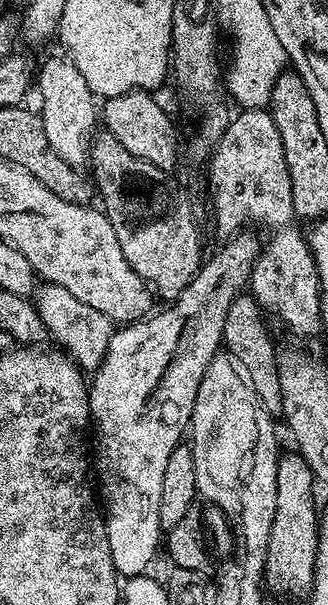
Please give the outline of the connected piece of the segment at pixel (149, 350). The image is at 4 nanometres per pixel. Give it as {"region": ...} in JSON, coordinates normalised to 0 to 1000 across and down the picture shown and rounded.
{"region":[[[735,380],[720,387],[695,392],[683,398],[686,403],[649,425],[628,428],[591,455],[588,463],[555,479],[540,494],[524,498],[503,511],[476,522],[457,521],[451,526],[409,529],[378,539],[360,540],[348,547],[345,555],[332,560],[326,572],[326,585],[314,592],[314,598],[296,607],[296,613],[280,617],[271,643],[271,686],[277,689],[277,707],[290,716],[296,712],[296,754],[290,747],[290,793],[308,798],[308,813],[302,807],[302,820],[314,828],[314,858],[320,874],[326,876],[326,902],[338,902],[338,929],[351,936],[360,954],[390,955],[396,952],[439,952],[457,944],[454,931],[479,919],[479,906],[497,899],[497,874],[485,863],[485,821],[497,810],[497,782],[509,772],[509,757],[521,757],[521,744],[534,744],[540,736],[555,732],[558,722],[567,719],[576,706],[576,693],[588,683],[595,671],[595,658],[607,651],[607,631],[619,631],[619,618],[631,615],[631,605],[643,598],[643,592],[677,574],[680,564],[680,532],[692,526],[692,511],[704,506],[704,499],[738,478],[756,471],[759,451],[771,448],[771,435],[784,431],[784,418],[796,415],[799,398],[780,397],[768,390],[768,382]]]}

